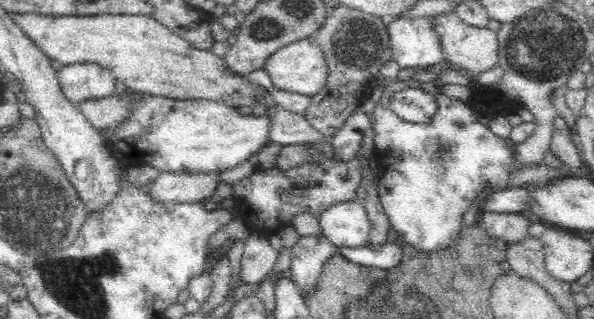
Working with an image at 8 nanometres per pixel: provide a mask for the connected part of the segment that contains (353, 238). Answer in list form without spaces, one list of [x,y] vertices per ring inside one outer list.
[[[359,201],[336,203],[319,215],[321,233],[338,247],[360,247],[369,242],[369,221]]]

